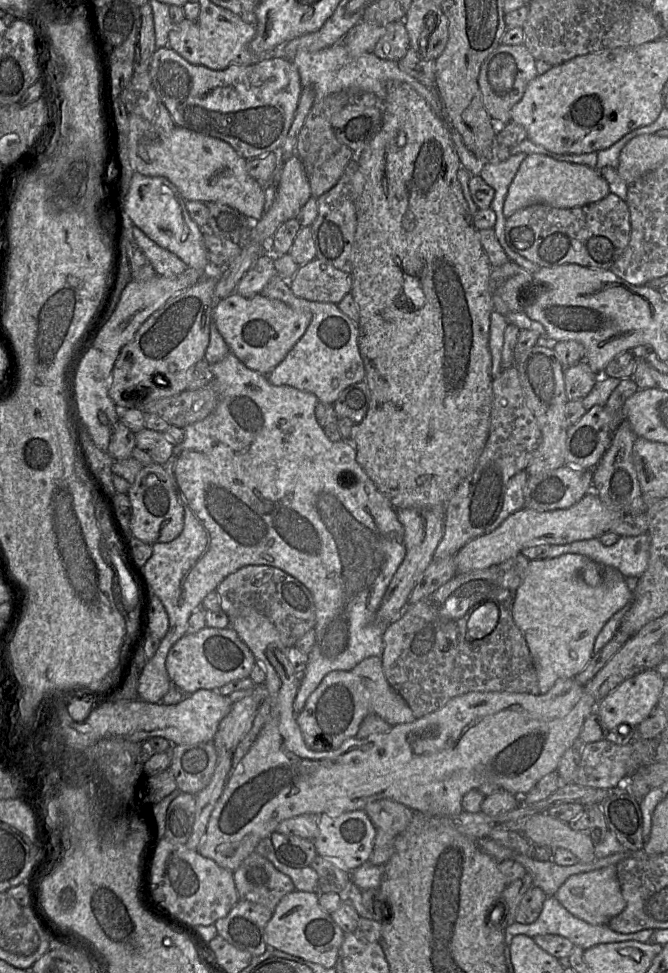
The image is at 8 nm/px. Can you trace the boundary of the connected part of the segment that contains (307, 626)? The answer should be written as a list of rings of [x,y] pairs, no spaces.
[[[248,565],[228,575],[215,591],[221,598],[221,610],[226,614],[234,607],[253,607],[275,626],[283,644],[295,646],[309,630],[315,628],[315,603],[309,589],[293,576],[268,565]]]

